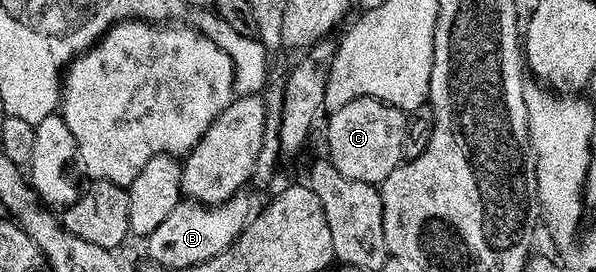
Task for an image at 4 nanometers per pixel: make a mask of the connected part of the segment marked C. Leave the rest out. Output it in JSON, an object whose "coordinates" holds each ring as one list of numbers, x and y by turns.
{"coordinates":[[364,97,343,107,328,119,330,121,327,157,340,173,347,175,347,179,381,179,402,164,406,156,406,142,410,140,409,117,402,109,376,101,374,97]]}

